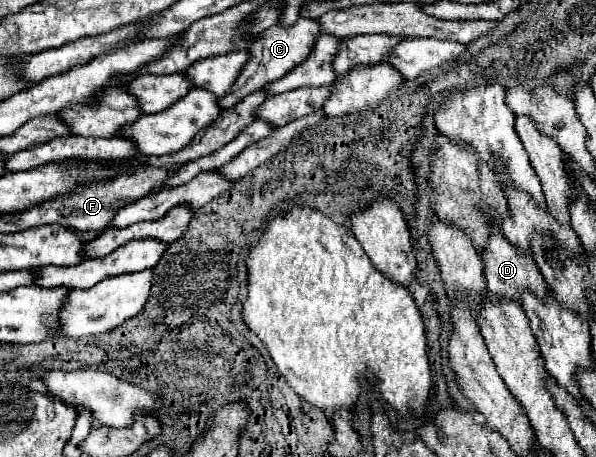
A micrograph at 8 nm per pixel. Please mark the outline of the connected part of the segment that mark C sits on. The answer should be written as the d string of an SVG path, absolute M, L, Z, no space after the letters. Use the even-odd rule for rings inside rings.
M299 18L293 26L267 28L267 32L263 32L263 36L257 36L251 42L251 46L247 48L249 60L243 66L243 70L239 72L239 76L235 80L235 86L231 86L231 92L227 96L219 98L219 106L221 108L231 108L241 98L249 96L251 92L263 88L265 84L269 84L273 80L279 80L293 66L297 66L303 60L303 56L307 56L311 52L317 38L319 38L319 24L317 24L317 20L309 20L309 18Z

